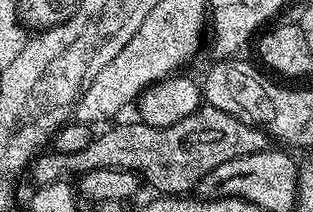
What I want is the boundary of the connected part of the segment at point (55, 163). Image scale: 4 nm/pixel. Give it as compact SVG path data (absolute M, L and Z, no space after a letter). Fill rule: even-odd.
M207 104L173 126L154 126L144 120L111 126L104 128L109 130L101 134L99 131L93 136L82 152L41 153L30 167L33 183L45 186L65 181L72 176L68 174L79 176L98 168L110 168L138 172L147 185L149 182L156 189L157 195L184 196L195 191L202 176L206 176L206 172L214 172L218 164L226 164L226 160L234 160L238 156L262 152L270 146L268 135L260 127L239 122L234 116L218 112L218 108Z

